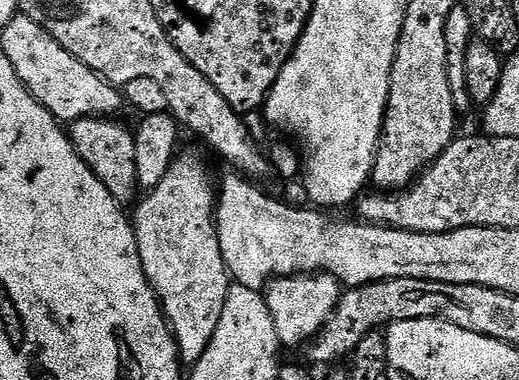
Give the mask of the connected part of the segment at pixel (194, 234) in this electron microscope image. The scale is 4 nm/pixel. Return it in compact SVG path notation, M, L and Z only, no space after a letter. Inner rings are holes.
M180 153L169 172L165 172L165 180L161 180L161 184L157 184L157 188L153 188L146 196L140 197L134 207L135 214L133 210L137 248L141 252L145 276L155 289L159 303L163 305L167 323L175 334L175 343L179 345L180 359L187 364L193 364L201 360L201 356L205 356L205 348L209 348L209 340L213 340L217 320L221 320L225 296L233 285L233 279L221 256L221 240L217 236L215 223L216 205L217 182L216 179L211 179L210 168L195 154Z

